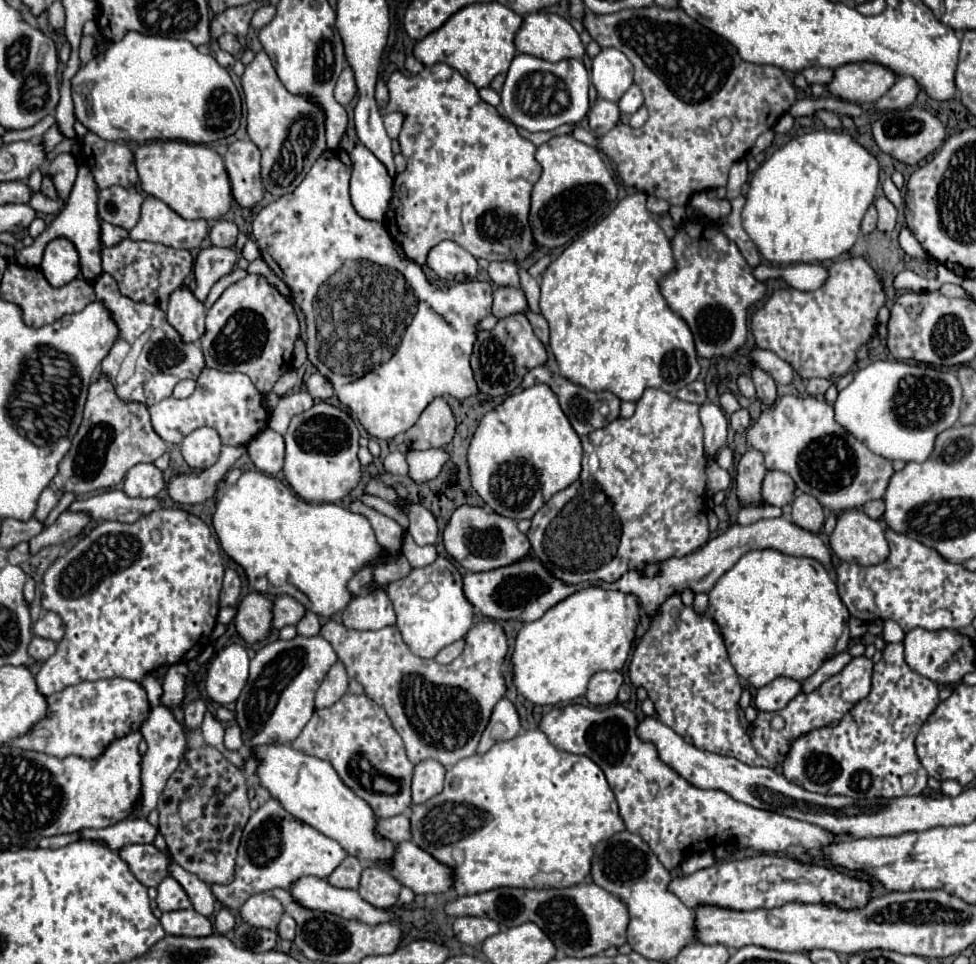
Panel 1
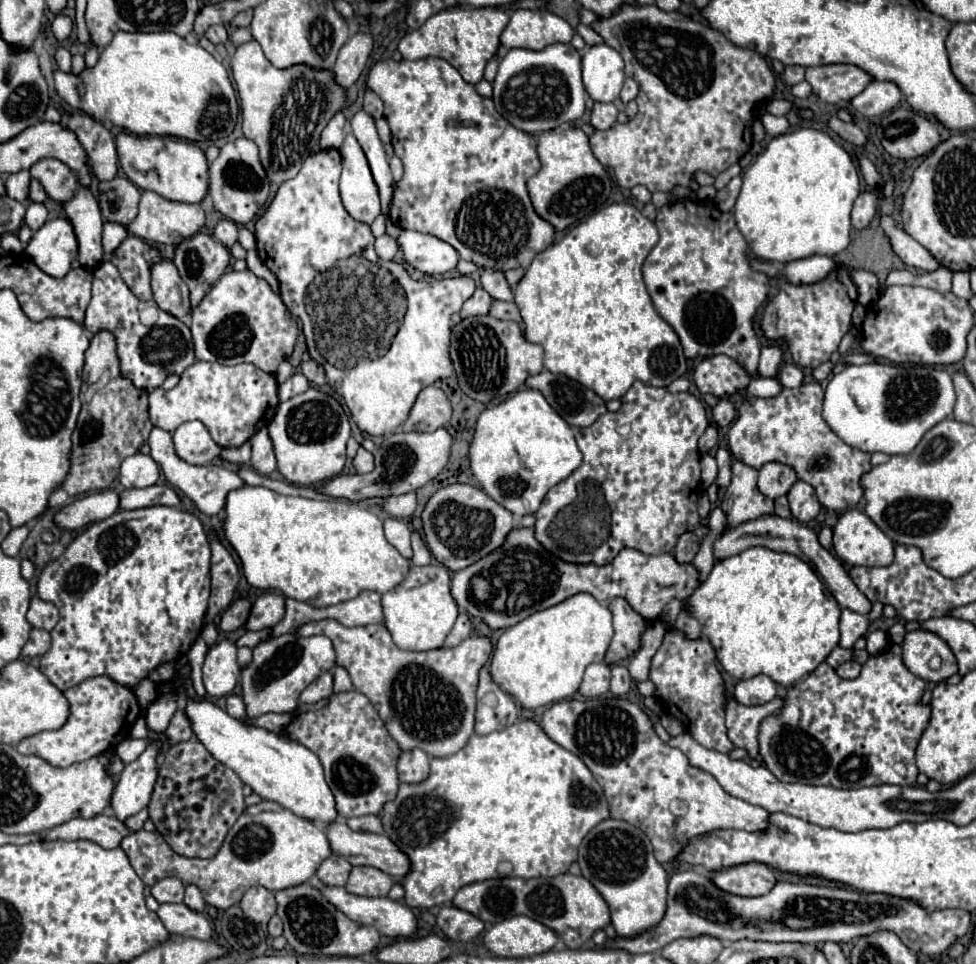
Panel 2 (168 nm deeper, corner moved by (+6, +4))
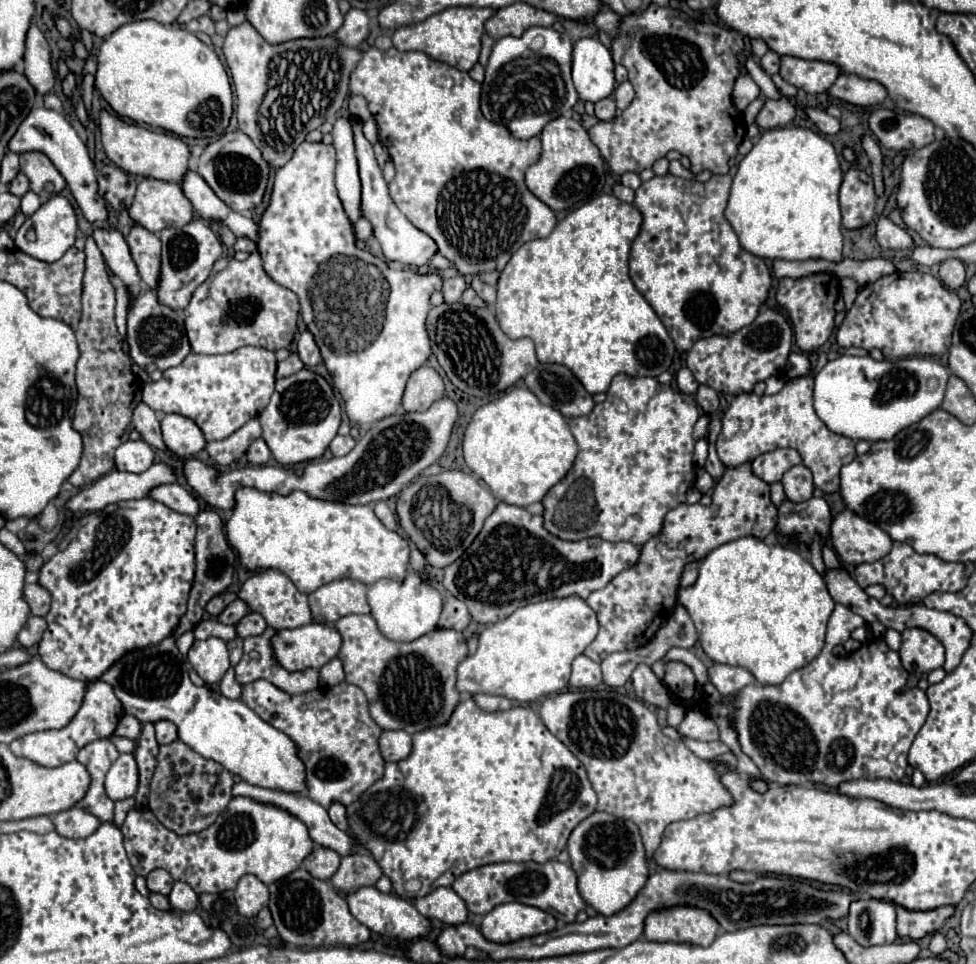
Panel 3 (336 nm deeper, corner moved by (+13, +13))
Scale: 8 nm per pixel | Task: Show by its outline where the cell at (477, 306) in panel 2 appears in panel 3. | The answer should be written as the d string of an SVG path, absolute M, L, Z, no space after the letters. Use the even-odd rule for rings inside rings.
M454 276L454 278L448 278L444 280L444 300L446 302L458 302L462 298L462 292L468 288L464 276Z

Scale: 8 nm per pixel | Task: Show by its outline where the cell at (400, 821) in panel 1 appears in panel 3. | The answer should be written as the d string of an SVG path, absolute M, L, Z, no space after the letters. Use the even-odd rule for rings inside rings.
M332 804L328 808L328 814L330 818L334 820L334 824L338 824L338 828L342 830L350 830L350 824L348 824L348 814L346 814L346 808L342 804Z

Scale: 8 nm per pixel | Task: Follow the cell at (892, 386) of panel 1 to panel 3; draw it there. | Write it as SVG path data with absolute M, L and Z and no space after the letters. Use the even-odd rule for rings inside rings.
M840 356L828 362L814 384L814 410L834 432L852 440L892 440L900 430L922 420L944 400L948 370L932 358L872 360L870 356Z

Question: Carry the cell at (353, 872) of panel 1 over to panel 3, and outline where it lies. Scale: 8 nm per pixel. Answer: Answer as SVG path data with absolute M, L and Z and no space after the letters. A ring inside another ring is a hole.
M316 846L312 850L312 854L302 862L302 866L314 876L314 878L320 878L320 880L328 880L332 878L332 874L338 870L340 866L340 856L330 850L330 848L322 848L322 846Z

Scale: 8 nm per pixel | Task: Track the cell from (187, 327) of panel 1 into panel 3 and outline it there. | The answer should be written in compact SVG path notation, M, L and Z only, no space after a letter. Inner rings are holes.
M134 226L126 240L142 282L156 290L160 280L160 238L142 226Z

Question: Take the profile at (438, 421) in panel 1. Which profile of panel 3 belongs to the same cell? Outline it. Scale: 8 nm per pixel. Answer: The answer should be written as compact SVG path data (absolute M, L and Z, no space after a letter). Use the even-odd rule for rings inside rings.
M422 366L412 372L402 396L402 406L406 412L424 412L442 396L444 382L440 374L432 366Z

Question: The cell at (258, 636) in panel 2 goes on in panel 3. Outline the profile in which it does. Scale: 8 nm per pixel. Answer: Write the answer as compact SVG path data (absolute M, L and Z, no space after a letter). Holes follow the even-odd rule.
M210 618L210 620L202 620L196 628L194 628L194 636L198 640L206 640L210 636L216 636L216 638L222 638L222 640L232 640L236 638L236 628L234 626L226 626L222 622L218 622L216 618Z

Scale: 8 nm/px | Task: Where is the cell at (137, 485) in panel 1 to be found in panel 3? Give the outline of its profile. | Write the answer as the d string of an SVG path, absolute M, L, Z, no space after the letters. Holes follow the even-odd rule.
M128 440L116 450L116 468L132 474L146 472L154 464L154 450L144 440Z

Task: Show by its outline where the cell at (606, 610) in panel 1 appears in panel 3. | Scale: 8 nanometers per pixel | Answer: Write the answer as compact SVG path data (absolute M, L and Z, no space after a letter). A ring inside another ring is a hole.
M576 594L522 606L480 634L476 654L458 666L456 686L464 694L486 692L516 702L534 702L552 692L560 692L568 686L572 660L596 638L598 628L596 612Z

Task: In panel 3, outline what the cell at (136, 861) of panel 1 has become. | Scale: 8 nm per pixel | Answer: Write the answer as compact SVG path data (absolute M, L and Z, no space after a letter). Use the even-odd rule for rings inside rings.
M236 796L206 832L194 836L178 836L166 830L150 810L130 810L124 822L124 848L138 876L148 876L152 870L164 868L174 880L190 884L198 894L218 894L234 890L246 874L254 874L264 884L286 878L312 852L314 842L306 824L288 810Z

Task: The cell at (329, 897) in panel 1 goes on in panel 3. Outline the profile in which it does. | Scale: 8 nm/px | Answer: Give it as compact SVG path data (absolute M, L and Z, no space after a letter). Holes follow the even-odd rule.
M368 886L368 888L360 888L356 892L350 892L346 894L346 902L348 902L348 908L350 908L350 914L366 924L372 932L378 932L378 934L384 934L392 940L416 940L418 936L426 936L430 932L430 920L424 918L416 908L414 904L410 904L408 900L396 896L396 894L384 894L380 892L376 886Z

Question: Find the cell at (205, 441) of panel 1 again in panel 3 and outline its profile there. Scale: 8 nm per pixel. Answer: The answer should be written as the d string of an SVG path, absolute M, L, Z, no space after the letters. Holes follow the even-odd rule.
M180 414L162 418L162 436L170 452L176 456L194 456L206 446L206 438L194 420Z

